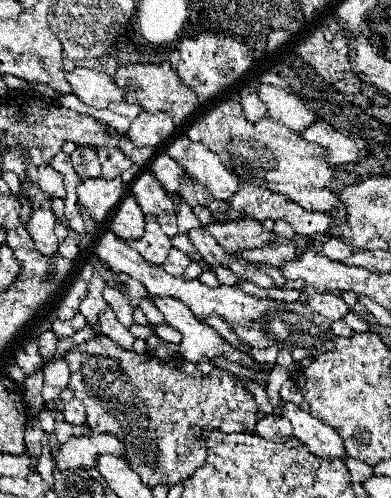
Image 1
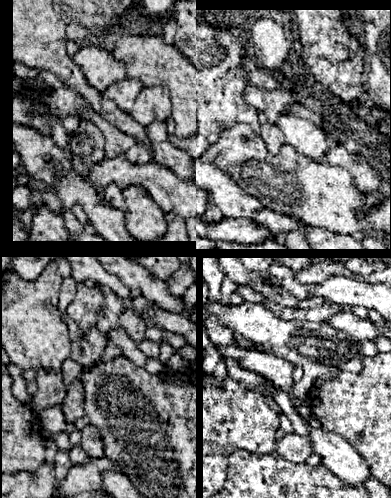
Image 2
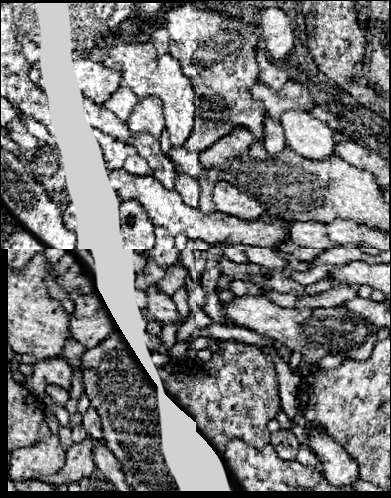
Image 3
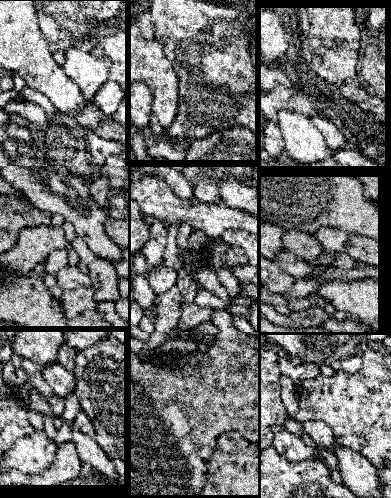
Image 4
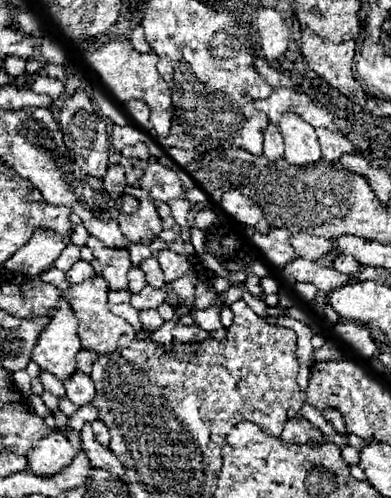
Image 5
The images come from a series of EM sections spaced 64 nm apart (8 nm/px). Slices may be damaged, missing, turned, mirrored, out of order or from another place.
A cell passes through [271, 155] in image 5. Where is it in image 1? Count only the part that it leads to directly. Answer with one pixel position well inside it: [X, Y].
[254, 108]

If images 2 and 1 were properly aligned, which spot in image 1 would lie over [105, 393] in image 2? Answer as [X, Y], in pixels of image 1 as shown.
[88, 369]

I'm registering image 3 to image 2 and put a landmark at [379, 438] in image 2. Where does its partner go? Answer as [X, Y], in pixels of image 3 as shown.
[365, 430]

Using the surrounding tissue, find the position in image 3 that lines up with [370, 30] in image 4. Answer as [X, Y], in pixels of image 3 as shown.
[375, 25]

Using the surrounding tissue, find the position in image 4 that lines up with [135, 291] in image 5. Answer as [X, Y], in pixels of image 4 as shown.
[119, 298]

